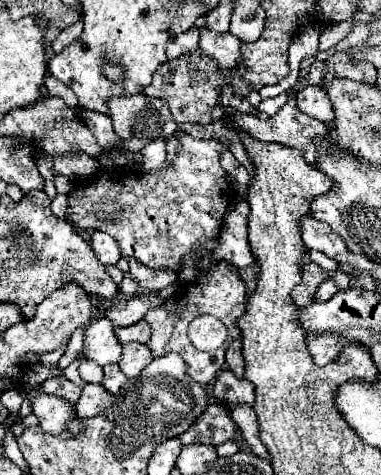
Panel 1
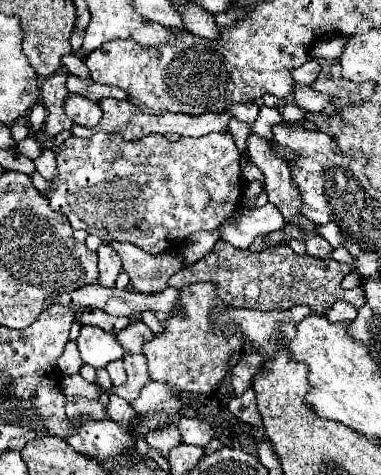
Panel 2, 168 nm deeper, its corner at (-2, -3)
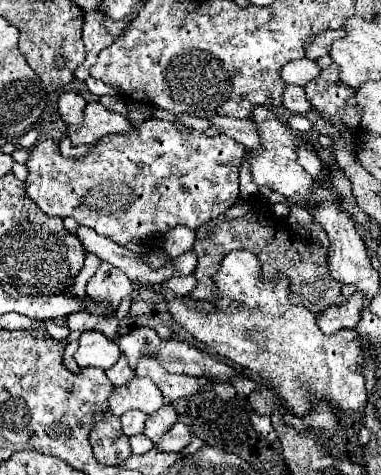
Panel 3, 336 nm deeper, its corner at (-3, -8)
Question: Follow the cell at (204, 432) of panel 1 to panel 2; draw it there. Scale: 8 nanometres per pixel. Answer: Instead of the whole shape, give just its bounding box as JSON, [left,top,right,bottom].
[177,417,215,447]

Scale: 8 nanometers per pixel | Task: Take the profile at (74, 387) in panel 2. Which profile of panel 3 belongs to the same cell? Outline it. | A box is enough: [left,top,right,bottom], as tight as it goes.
[110,378,164,416]

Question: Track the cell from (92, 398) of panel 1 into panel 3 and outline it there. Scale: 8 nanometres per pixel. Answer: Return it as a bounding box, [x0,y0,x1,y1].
[122,410,146,436]

